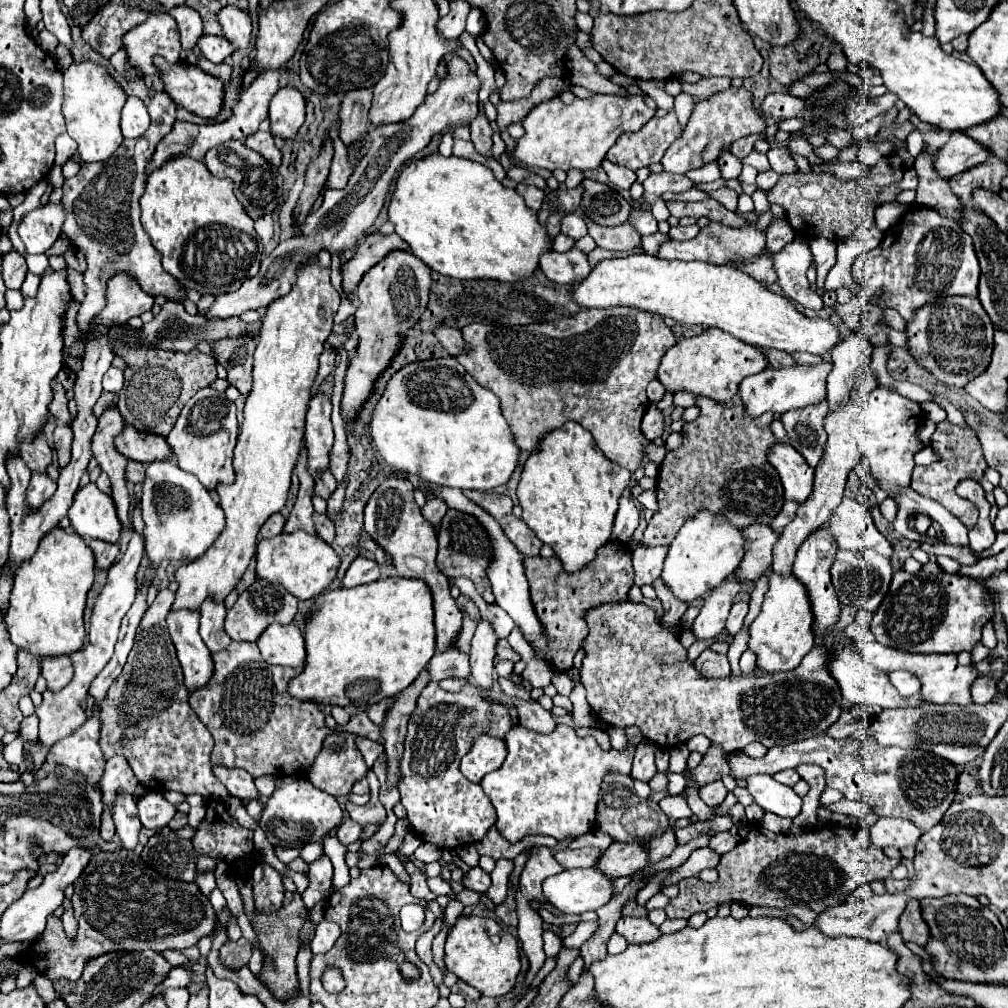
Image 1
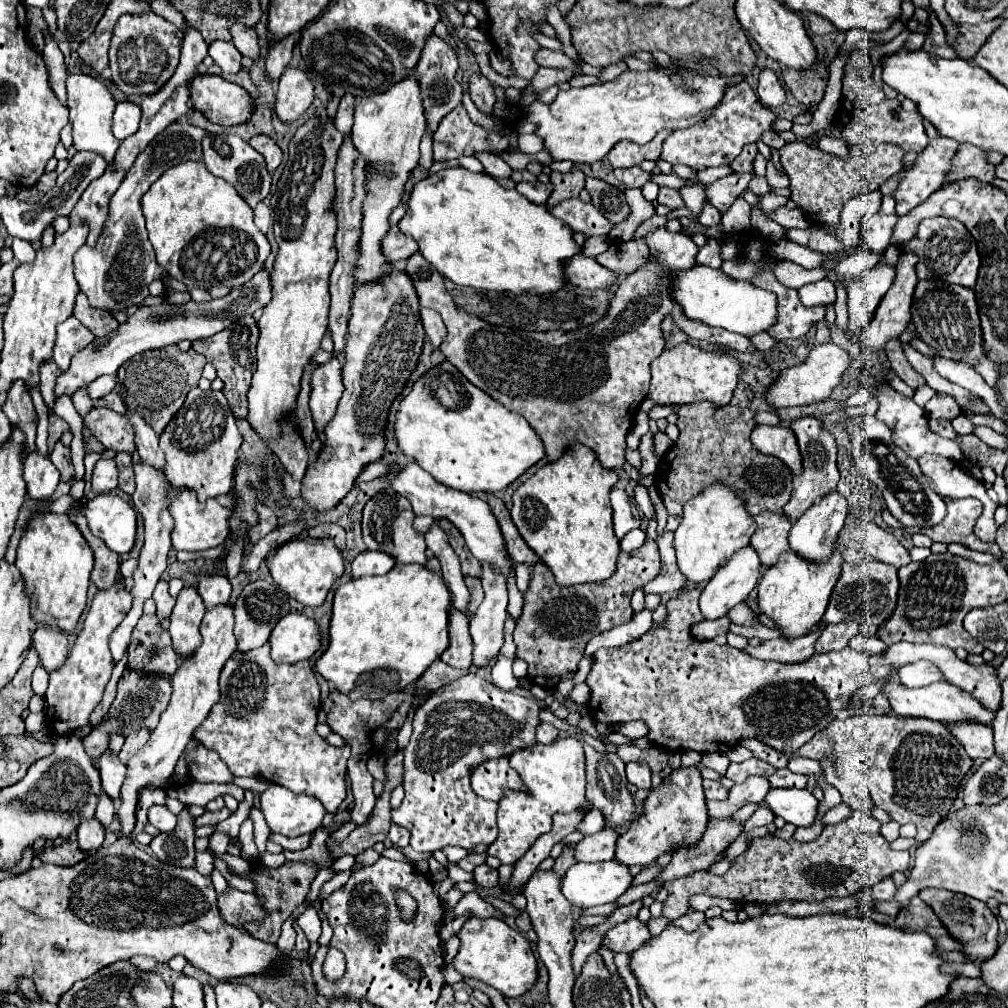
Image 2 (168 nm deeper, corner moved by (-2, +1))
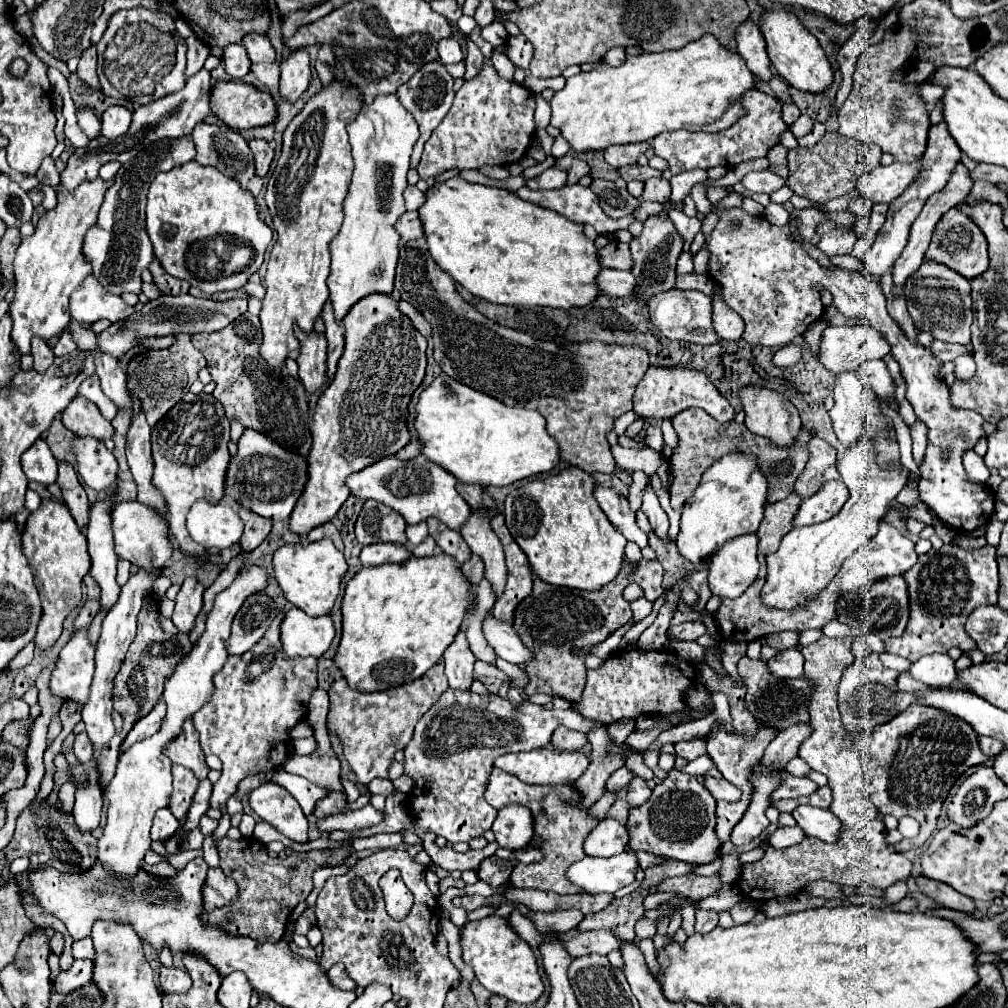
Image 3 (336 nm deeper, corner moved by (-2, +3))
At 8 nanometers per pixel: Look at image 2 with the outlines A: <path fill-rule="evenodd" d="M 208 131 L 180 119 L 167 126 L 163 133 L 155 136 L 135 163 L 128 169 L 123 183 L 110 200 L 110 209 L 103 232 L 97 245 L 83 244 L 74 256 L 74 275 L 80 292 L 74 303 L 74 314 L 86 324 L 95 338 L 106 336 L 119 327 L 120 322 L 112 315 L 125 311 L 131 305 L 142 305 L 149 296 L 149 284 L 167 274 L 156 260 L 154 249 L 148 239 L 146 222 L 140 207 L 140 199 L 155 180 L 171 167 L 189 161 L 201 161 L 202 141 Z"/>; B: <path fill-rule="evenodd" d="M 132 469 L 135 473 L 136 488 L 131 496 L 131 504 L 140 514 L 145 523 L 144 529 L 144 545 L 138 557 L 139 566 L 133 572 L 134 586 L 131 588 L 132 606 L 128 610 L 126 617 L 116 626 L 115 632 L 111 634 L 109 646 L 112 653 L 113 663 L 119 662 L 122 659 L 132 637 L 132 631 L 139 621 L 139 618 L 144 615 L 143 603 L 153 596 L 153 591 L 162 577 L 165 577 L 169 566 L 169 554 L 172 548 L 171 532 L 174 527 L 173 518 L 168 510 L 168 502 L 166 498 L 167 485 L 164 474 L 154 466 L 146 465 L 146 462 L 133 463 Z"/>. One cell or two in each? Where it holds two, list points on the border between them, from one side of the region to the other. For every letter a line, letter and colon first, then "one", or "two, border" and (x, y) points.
A: two, border (80, 292), (86, 297), (91, 307), (111, 316)
B: one

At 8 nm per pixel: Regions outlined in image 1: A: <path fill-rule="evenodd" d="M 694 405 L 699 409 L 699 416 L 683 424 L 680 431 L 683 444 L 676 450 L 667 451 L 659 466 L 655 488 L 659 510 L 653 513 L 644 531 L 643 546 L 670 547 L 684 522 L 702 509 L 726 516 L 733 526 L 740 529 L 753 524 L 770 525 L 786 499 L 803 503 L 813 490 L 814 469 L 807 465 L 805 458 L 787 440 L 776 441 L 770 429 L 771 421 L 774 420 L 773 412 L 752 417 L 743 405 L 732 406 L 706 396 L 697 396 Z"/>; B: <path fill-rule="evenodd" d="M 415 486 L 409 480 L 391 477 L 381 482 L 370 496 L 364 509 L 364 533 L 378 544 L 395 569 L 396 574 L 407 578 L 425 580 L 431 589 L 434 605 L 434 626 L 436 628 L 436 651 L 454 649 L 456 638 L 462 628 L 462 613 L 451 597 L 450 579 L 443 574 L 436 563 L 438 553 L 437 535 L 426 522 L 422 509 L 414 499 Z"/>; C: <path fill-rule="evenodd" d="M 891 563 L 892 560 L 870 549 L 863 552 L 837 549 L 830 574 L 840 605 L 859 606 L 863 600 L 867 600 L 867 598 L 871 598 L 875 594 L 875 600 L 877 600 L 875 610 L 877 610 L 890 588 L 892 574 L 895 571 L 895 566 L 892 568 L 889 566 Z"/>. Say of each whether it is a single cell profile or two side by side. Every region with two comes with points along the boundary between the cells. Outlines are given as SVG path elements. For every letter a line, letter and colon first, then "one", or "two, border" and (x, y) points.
A: two, border (776, 441), (766, 451), (766, 457), (781, 480), (785, 499)
B: one
C: one

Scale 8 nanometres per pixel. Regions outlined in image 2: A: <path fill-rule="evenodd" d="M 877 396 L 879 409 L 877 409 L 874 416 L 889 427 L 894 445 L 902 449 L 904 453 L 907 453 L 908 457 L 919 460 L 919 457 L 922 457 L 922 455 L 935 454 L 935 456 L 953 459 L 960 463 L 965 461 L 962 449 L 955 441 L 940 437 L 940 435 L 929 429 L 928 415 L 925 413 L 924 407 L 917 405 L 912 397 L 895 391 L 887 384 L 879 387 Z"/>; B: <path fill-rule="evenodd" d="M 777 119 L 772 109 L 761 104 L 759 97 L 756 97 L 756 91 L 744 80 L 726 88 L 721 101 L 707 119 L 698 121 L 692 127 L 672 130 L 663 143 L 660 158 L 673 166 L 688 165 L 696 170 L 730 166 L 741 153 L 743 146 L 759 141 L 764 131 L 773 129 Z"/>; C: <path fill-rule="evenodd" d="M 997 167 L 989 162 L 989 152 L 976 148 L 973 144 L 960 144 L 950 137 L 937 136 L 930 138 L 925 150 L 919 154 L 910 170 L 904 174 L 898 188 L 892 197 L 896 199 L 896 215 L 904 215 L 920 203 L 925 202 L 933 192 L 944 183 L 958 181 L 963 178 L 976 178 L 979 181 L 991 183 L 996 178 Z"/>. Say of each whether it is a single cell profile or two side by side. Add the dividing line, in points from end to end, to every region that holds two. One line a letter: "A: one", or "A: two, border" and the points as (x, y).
A: one
B: one
C: two, border (960, 144), (951, 159), (946, 181)

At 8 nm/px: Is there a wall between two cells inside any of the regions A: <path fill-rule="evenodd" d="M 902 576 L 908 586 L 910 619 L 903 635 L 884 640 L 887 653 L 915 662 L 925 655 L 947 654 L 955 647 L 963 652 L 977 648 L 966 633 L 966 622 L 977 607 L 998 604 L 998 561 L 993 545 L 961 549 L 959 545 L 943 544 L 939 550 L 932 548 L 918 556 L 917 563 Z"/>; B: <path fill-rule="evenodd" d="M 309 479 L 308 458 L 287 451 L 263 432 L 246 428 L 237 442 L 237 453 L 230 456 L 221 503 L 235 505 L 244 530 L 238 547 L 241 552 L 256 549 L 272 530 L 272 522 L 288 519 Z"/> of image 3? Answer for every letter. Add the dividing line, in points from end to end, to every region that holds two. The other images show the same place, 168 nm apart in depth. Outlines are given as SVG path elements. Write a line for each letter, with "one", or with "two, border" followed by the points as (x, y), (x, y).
A: one
B: two, border (237, 507), (240, 505), (249, 508), (255, 514), (269, 518), (272, 521)

